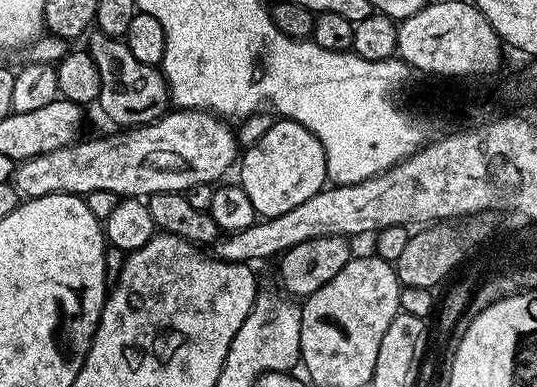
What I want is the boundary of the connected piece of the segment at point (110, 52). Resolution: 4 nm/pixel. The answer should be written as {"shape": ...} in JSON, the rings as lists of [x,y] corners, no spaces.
{"shape":[[[95,31],[86,38],[86,41],[86,51],[93,59],[93,63],[97,63],[97,71],[101,75],[97,108],[115,124],[115,127],[147,125],[168,112],[172,104],[171,91],[167,88],[167,79],[162,68],[139,62],[133,51],[129,51],[126,40],[107,37]]]}

